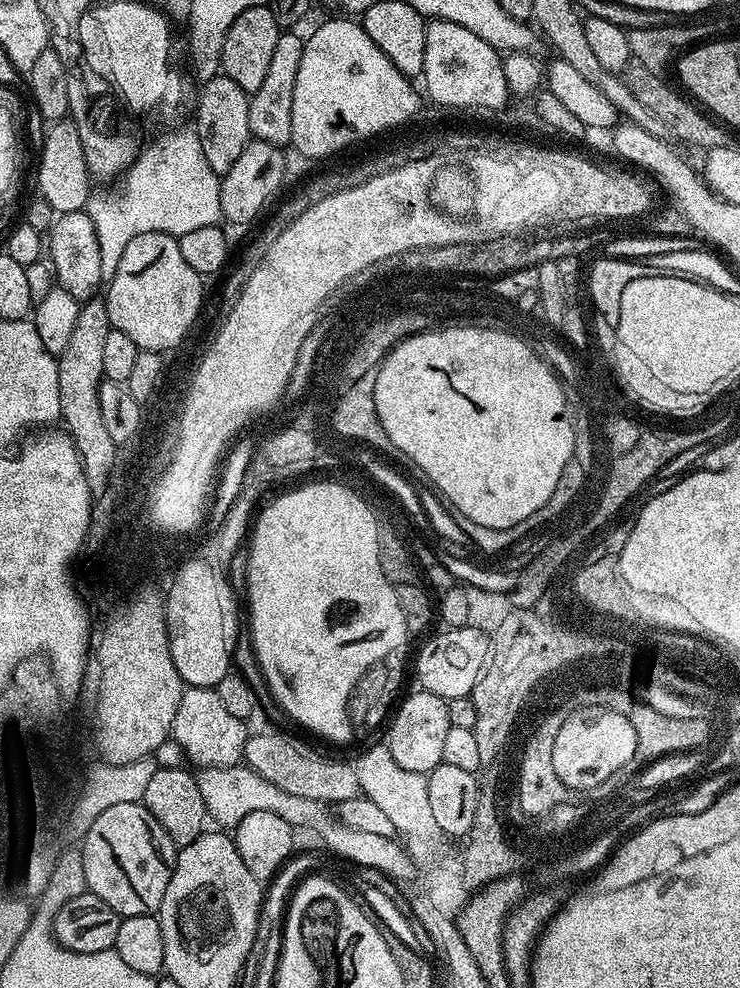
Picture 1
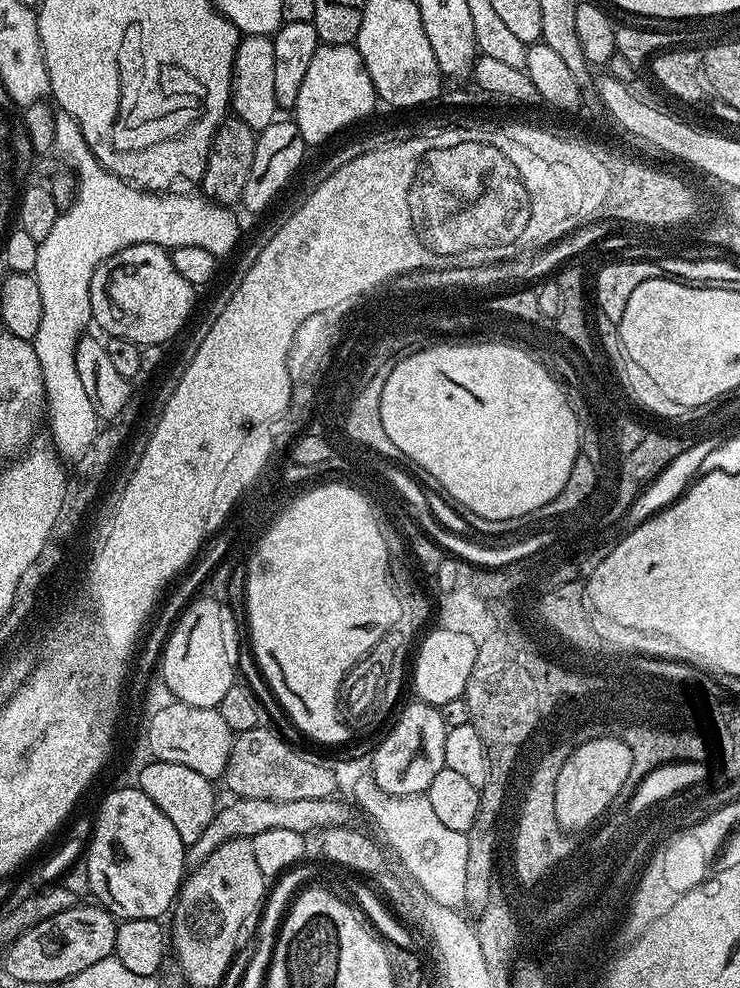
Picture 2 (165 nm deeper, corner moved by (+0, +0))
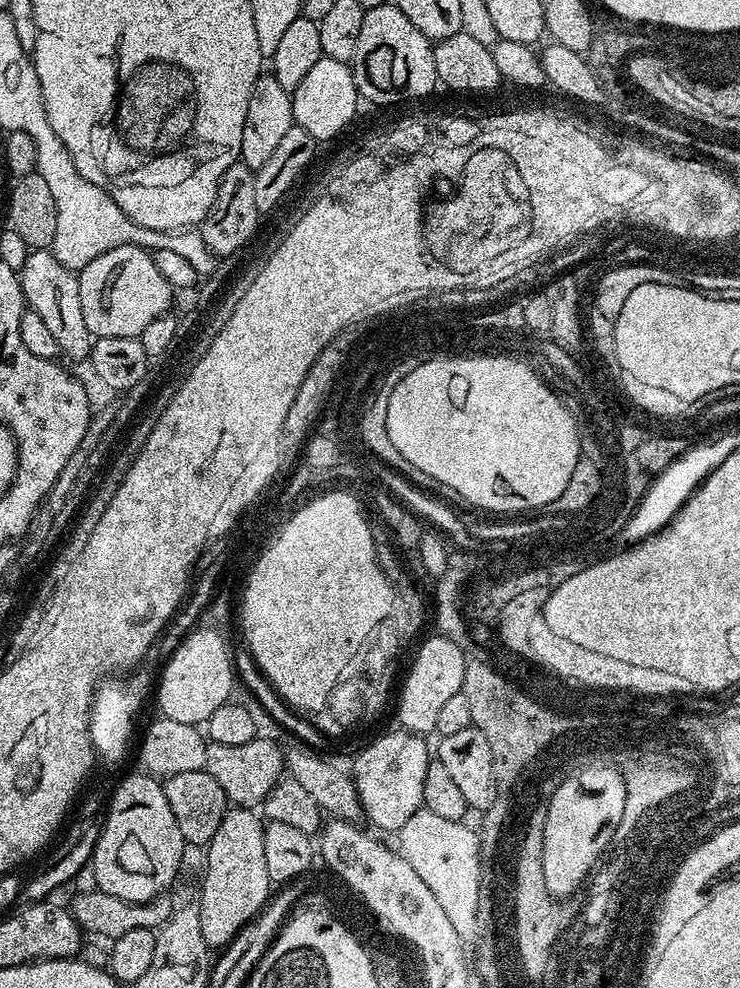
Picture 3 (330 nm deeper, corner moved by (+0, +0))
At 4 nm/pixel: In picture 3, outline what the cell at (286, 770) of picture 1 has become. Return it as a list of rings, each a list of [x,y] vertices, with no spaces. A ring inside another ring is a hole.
[[[260,737],[242,746],[209,743],[203,771],[210,773],[214,782],[222,786],[229,805],[256,810],[285,775],[284,750],[279,743]]]

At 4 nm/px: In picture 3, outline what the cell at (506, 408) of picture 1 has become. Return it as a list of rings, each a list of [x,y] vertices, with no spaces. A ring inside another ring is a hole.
[[[489,356],[480,362],[448,362],[447,360],[437,360],[419,368],[420,372],[412,372],[412,375],[404,378],[403,383],[395,387],[390,394],[390,402],[386,410],[386,430],[390,434],[390,442],[396,443],[400,452],[412,460],[412,464],[420,464],[424,472],[432,472],[432,476],[440,476],[444,484],[452,484],[452,488],[460,488],[468,500],[482,502],[487,508],[493,510],[503,510],[510,508],[514,514],[525,514],[531,508],[544,510],[548,505],[552,505],[566,490],[566,482],[570,482],[570,473],[574,471],[574,466],[579,462],[580,438],[576,420],[569,412],[565,401],[541,377],[535,367],[527,368],[523,359],[516,359],[514,356]]]

